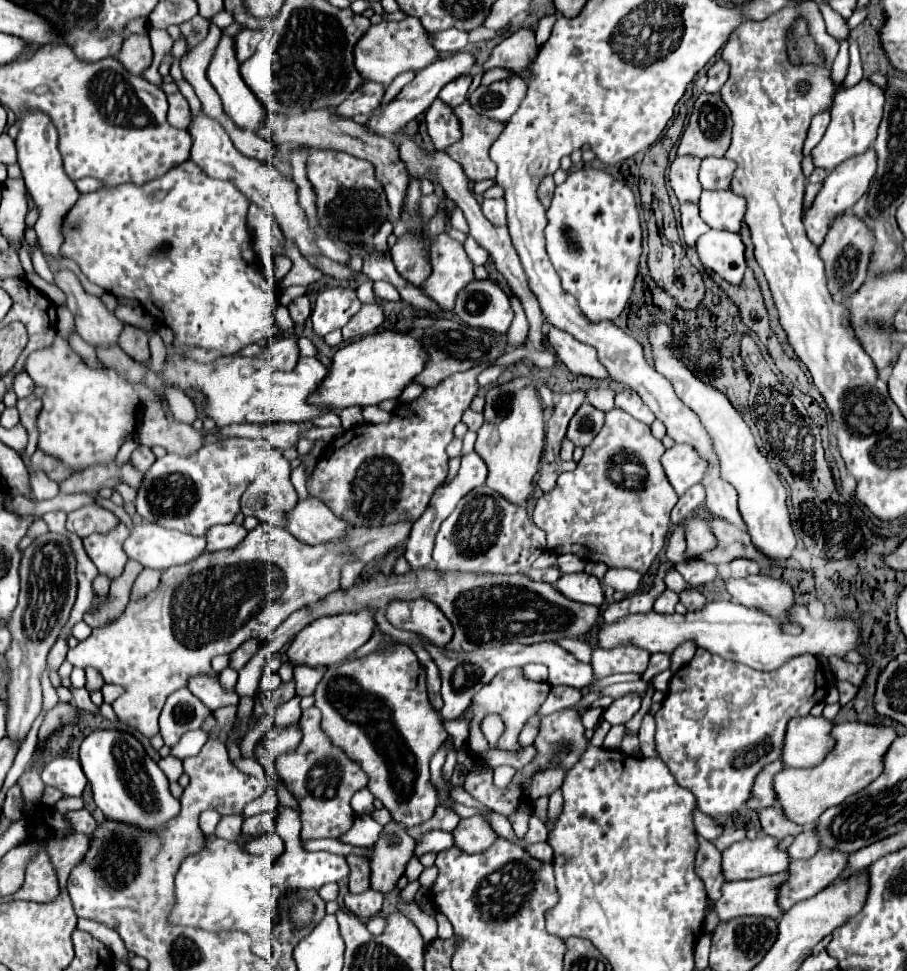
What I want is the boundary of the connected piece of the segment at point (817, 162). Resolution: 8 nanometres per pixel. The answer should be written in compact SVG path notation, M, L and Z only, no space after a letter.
M862 78L856 86L846 88L840 94L836 94L834 106L830 112L830 116L832 116L830 126L828 126L824 138L820 140L820 144L812 150L814 166L830 172L844 160L864 154L876 138L876 130L882 120L882 106L884 106L884 90L866 78Z

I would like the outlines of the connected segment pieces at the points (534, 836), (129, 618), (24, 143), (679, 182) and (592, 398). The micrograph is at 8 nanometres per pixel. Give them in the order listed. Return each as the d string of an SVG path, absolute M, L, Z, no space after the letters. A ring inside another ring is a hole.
M534 818L534 820L530 820L530 830L524 836L524 844L530 846L530 844L536 844L536 842L546 842L546 834L548 834L548 830L544 828L542 820Z
M260 522L252 532L248 532L248 536L236 548L202 554L194 562L168 568L160 580L160 586L150 596L146 596L140 602L130 602L120 618L116 618L104 628L92 630L90 638L78 642L76 648L68 650L66 660L78 668L94 666L102 674L106 684L120 684L124 688L124 694L116 702L112 702L116 716L128 726L142 732L146 738L152 738L154 734L158 734L158 716L166 698L172 692L184 688L188 678L194 674L218 676L218 672L212 672L210 668L214 656L234 652L236 646L232 642L246 642L248 638L256 636L260 636L262 640L270 638L270 634L292 612L310 606L340 588L342 564L354 560L366 564L374 562L386 550L402 542L408 534L410 522L406 522L406 526L386 526L386 530L350 528L348 534L336 542L310 546L296 540L290 532L278 526Z
M24 110L20 118L16 120L20 132L16 136L16 148L18 148L18 164L26 182L26 190L32 196L34 204L40 208L40 218L34 226L40 248L46 254L60 256L60 244L62 234L58 234L58 222L62 222L62 214L78 200L80 192L76 190L74 182L66 176L62 168L62 156L58 150L58 132L54 130L54 124L50 122L50 116L38 112L38 110Z
M676 156L670 166L670 186L680 202L698 202L702 186L698 182L698 156Z
M606 386L596 388L596 390L588 392L586 402L588 402L588 404L594 404L594 406L596 406L598 410L602 410L602 412L610 412L610 410L614 408L614 392L612 392L610 388L606 388Z

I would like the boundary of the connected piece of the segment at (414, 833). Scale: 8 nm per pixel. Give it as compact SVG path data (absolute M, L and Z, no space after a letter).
M438 806L434 816L418 826L412 826L412 828L406 828L406 832L416 840L420 842L424 834L432 832L432 830L442 830L442 832L452 832L458 824L458 814L454 814L448 806Z

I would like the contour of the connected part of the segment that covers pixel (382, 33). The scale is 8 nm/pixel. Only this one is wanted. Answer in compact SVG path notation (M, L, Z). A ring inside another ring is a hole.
M408 16L408 18L400 20L400 22L382 20L380 24L370 26L370 30L362 36L358 46L354 48L354 56L356 56L358 72L366 80L390 86L398 74L410 72L410 70L418 72L418 70L430 66L438 58L438 52L430 44L428 32L418 22L418 18Z

